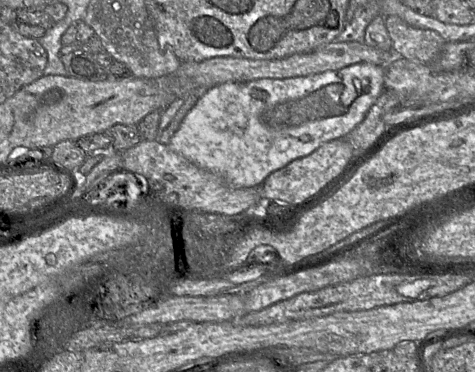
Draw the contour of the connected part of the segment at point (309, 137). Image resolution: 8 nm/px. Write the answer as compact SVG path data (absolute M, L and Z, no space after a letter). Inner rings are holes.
M357 63L339 70L329 70L308 76L282 79L263 78L247 82L226 82L216 85L209 89L188 112L178 130L171 138L168 146L171 150L182 155L197 166L210 172L217 173L231 186L244 188L258 187L271 173L285 167L291 161L311 154L326 142L347 136L363 121L371 106L385 90L384 74L385 66L371 63Z

